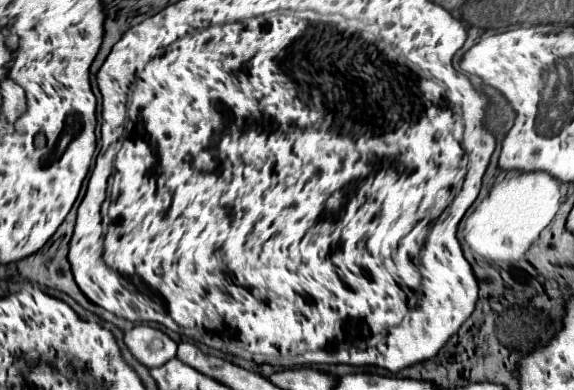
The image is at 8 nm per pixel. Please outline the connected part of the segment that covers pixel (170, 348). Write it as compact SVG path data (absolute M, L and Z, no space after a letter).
M138 324L130 332L124 334L124 342L130 352L148 368L156 368L166 364L170 358L176 356L178 344L158 328L148 324Z

